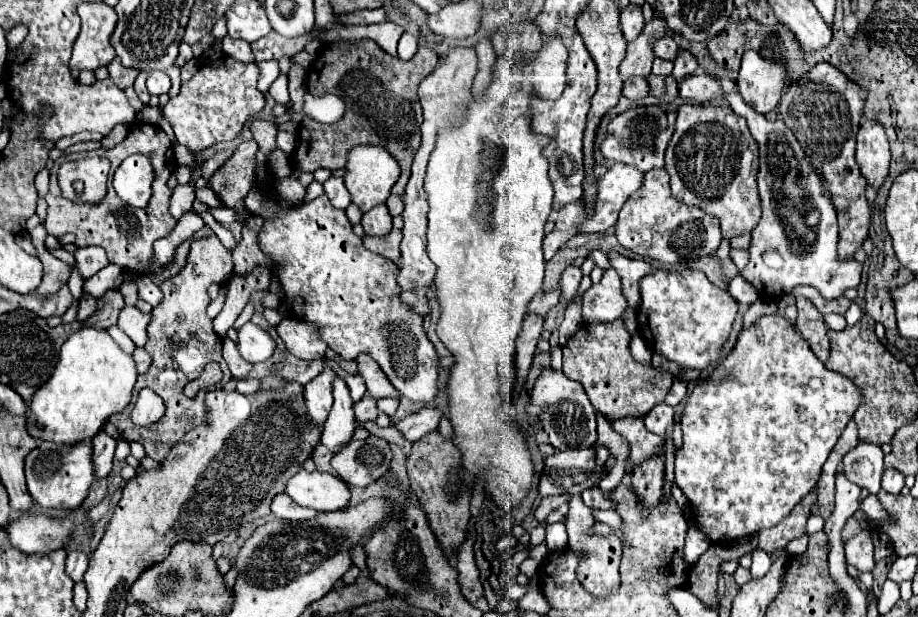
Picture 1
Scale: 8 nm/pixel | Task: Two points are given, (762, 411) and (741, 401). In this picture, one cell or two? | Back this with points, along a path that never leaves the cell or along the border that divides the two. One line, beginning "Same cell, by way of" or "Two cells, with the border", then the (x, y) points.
Same cell, by way of (748, 417)

